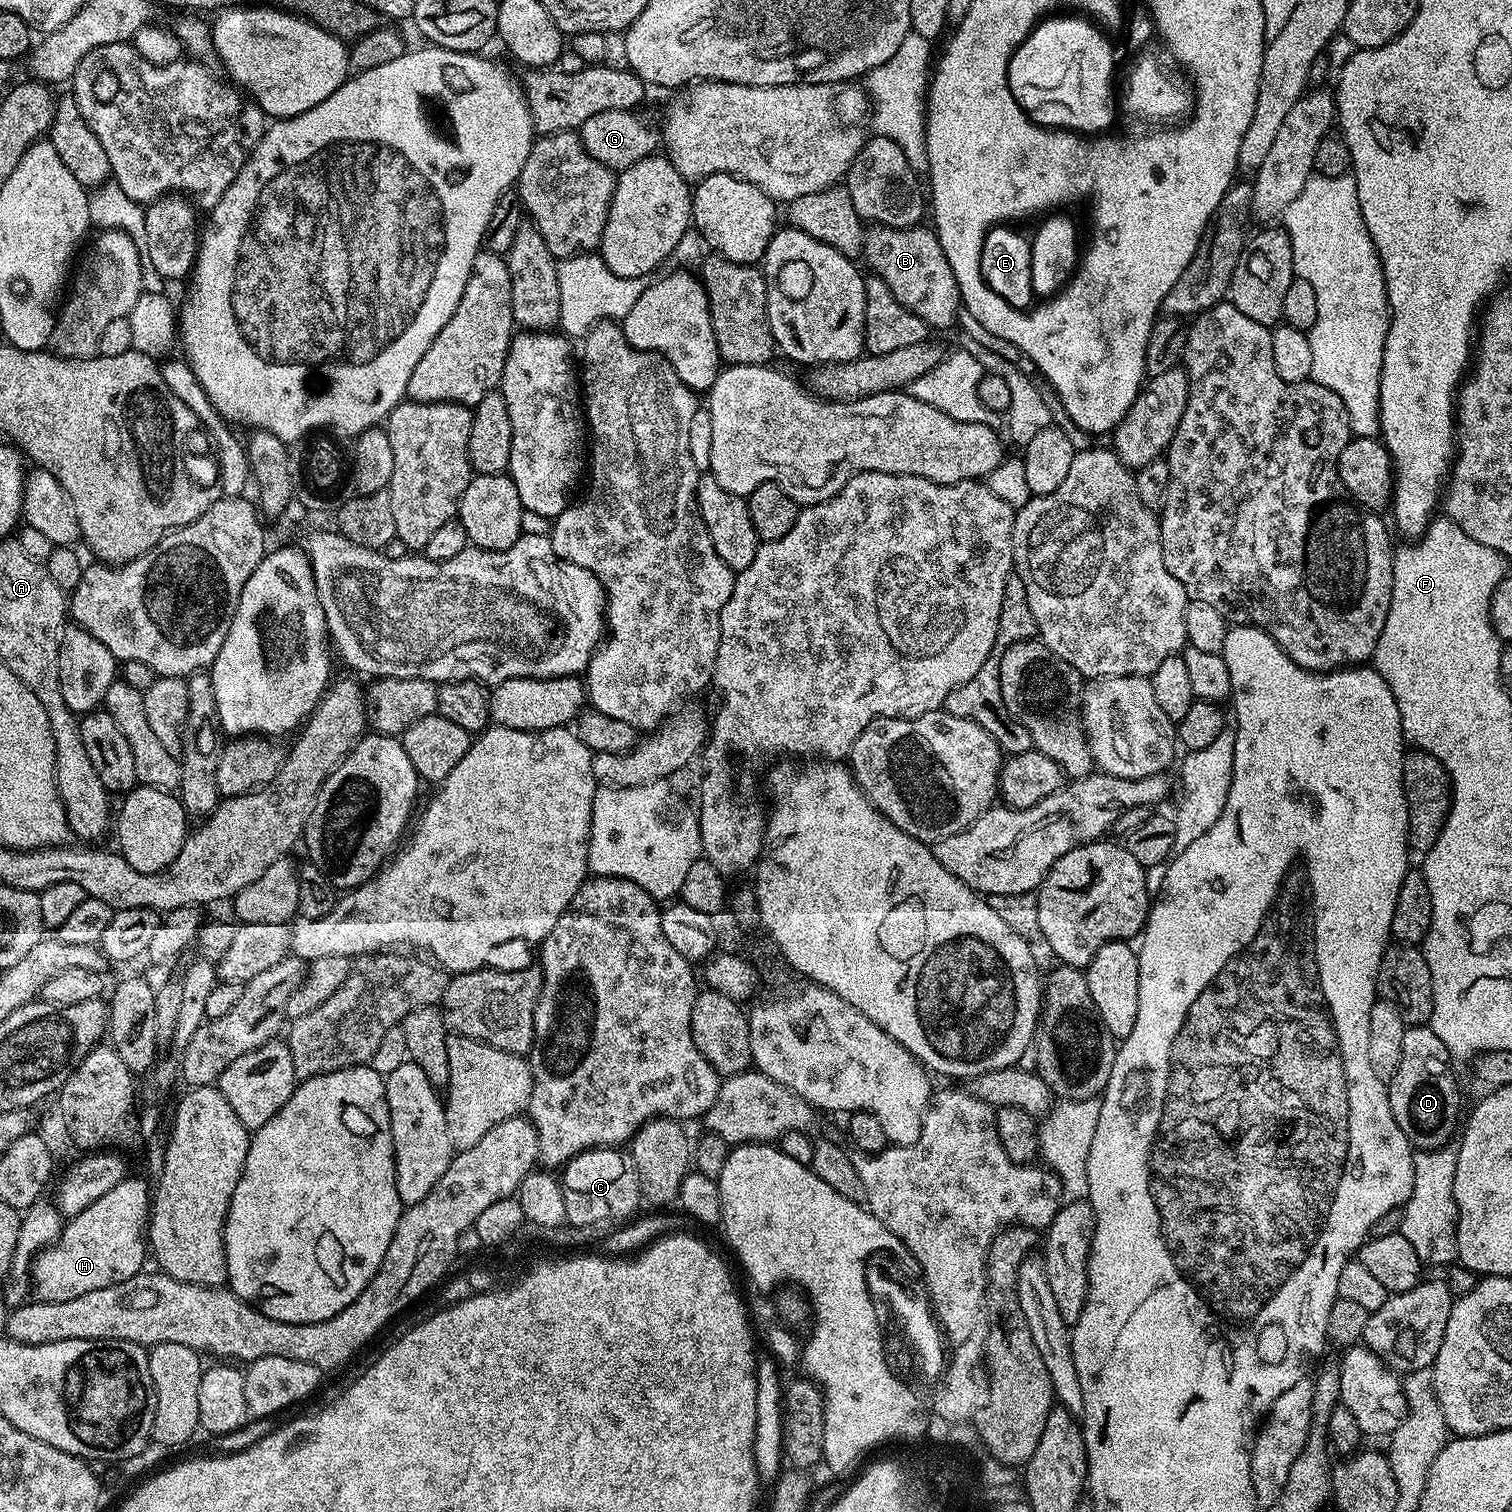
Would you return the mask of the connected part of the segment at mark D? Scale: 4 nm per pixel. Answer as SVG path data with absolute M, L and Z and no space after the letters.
M1408 1026L1404 1029L1404 1037L1402 1038L1402 1058L1398 1062L1398 1066L1394 1070L1392 1079L1387 1081L1386 1087L1388 1089L1388 1101L1390 1102L1390 1110L1394 1114L1394 1122L1398 1122L1398 1126L1402 1130L1402 1134L1406 1134L1408 1143L1412 1145L1416 1150L1435 1150L1437 1148L1443 1148L1449 1143L1448 1140L1457 1131L1458 1125L1462 1120L1462 1112L1460 1116L1460 1088L1456 1085L1456 1076L1448 1069L1450 1057L1446 1046L1442 1046L1442 1038L1438 1038L1438 1034L1434 1034L1434 1030L1430 1026Z

